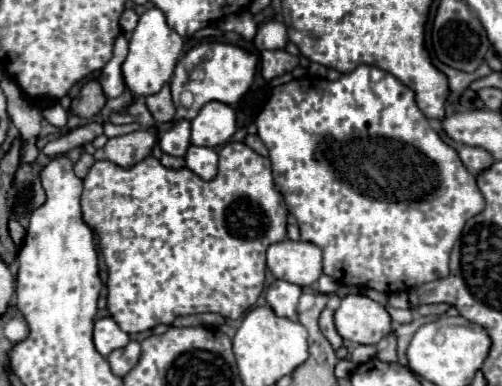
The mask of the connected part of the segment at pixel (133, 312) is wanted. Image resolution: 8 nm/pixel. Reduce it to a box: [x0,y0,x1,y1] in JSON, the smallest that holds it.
[82,142,288,334]

